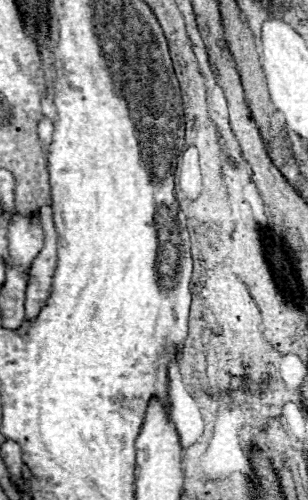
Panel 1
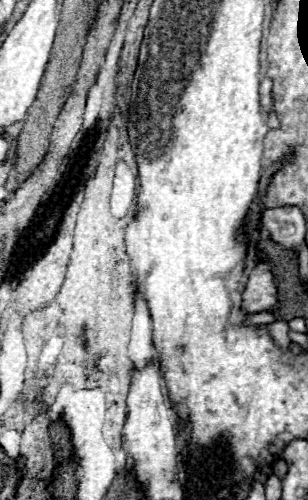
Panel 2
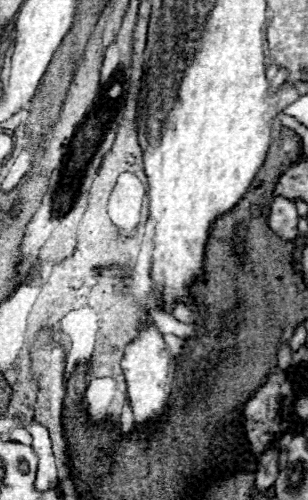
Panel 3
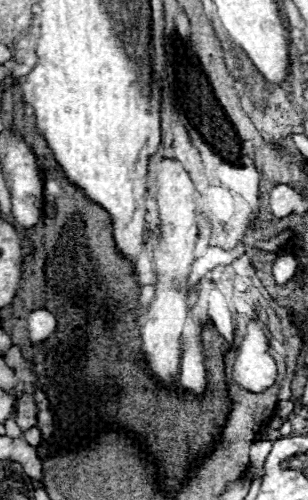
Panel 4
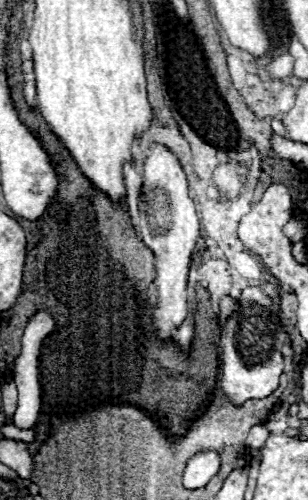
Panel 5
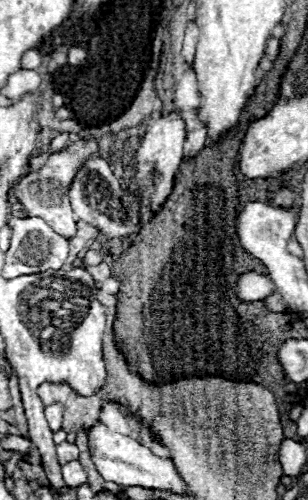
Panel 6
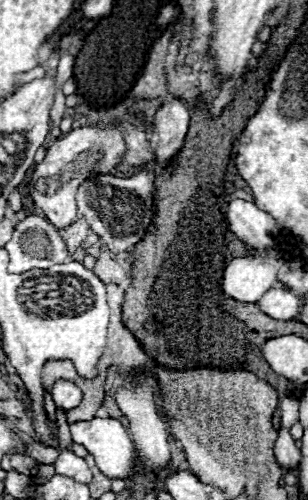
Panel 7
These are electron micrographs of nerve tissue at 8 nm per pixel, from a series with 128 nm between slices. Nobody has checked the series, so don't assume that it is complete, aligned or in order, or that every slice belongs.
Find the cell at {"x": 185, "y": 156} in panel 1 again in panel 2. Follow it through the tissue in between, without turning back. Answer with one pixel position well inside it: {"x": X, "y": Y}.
{"x": 124, "y": 193}

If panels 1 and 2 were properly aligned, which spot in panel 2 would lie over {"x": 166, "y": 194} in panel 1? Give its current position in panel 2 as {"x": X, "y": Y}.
{"x": 141, "y": 194}

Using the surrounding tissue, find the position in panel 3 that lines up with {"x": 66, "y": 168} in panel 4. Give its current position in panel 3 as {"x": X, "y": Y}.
{"x": 241, "y": 168}

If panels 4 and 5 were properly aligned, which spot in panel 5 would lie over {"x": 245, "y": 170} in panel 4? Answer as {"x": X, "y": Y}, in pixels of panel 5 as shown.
{"x": 245, "y": 170}

